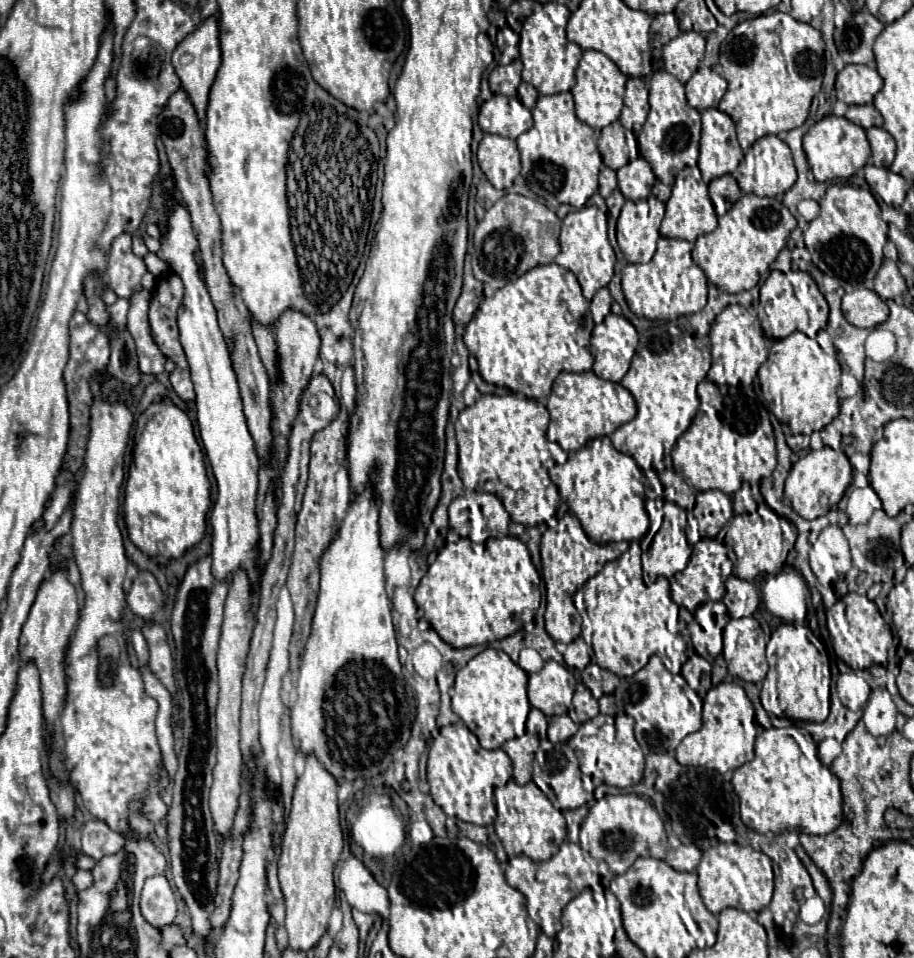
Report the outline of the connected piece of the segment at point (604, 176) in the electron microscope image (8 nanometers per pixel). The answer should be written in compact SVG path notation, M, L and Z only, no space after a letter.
M602 168L600 172L600 196L602 198L608 198L610 192L618 186L618 180L616 180L616 172L612 168Z

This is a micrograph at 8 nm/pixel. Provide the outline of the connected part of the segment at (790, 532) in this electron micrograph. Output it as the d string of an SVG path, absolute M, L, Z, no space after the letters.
M760 503L754 513L738 514L732 516L732 520L728 522L728 532L724 538L724 544L730 546L736 554L736 561L733 573L742 580L752 582L758 574L776 574L780 572L786 564L789 552L793 549L796 541L796 532L793 524L786 518L776 514L766 503Z

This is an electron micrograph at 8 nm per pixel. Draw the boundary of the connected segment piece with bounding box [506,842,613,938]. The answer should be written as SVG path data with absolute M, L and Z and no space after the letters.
M564 842L560 846L558 854L552 856L550 860L532 862L528 856L516 856L510 860L510 864L506 868L506 882L524 894L530 918L550 938L554 938L556 932L560 930L562 908L574 896L578 896L584 888L589 888L596 894L604 892L609 887L612 878L613 875L606 862L590 858L580 848L580 844L572 844L572 842Z

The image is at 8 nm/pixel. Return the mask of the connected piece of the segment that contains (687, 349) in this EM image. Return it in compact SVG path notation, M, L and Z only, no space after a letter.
M674 324L652 326L640 336L630 370L620 382L636 398L638 414L634 420L622 424L610 436L610 440L614 442L616 450L630 454L638 462L648 480L654 478L660 470L672 468L672 448L696 416L697 386L706 378L711 363L708 348L700 346L694 336L682 332Z

